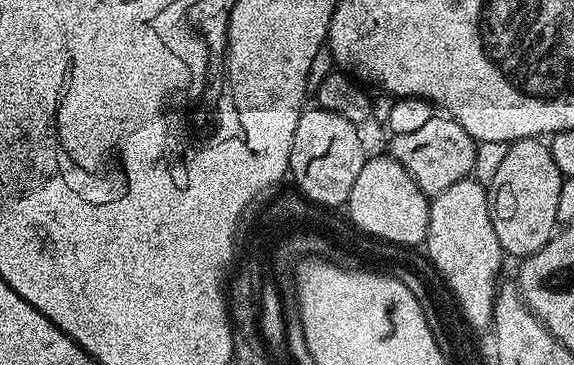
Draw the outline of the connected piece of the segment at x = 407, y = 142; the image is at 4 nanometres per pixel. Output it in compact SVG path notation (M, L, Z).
M442 114L433 115L429 123L409 135L391 137L389 155L398 160L419 188L429 198L436 197L474 170L477 142L460 124Z

